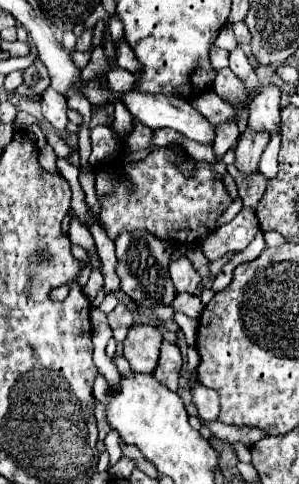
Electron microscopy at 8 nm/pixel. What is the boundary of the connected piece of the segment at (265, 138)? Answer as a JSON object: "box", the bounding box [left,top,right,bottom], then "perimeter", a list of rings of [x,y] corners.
{"box":[235,131,269,173],"perimeter":[[[243,131],[235,149],[237,155],[237,169],[243,173],[251,173],[257,169],[259,157],[269,143],[269,135],[263,131]]]}

